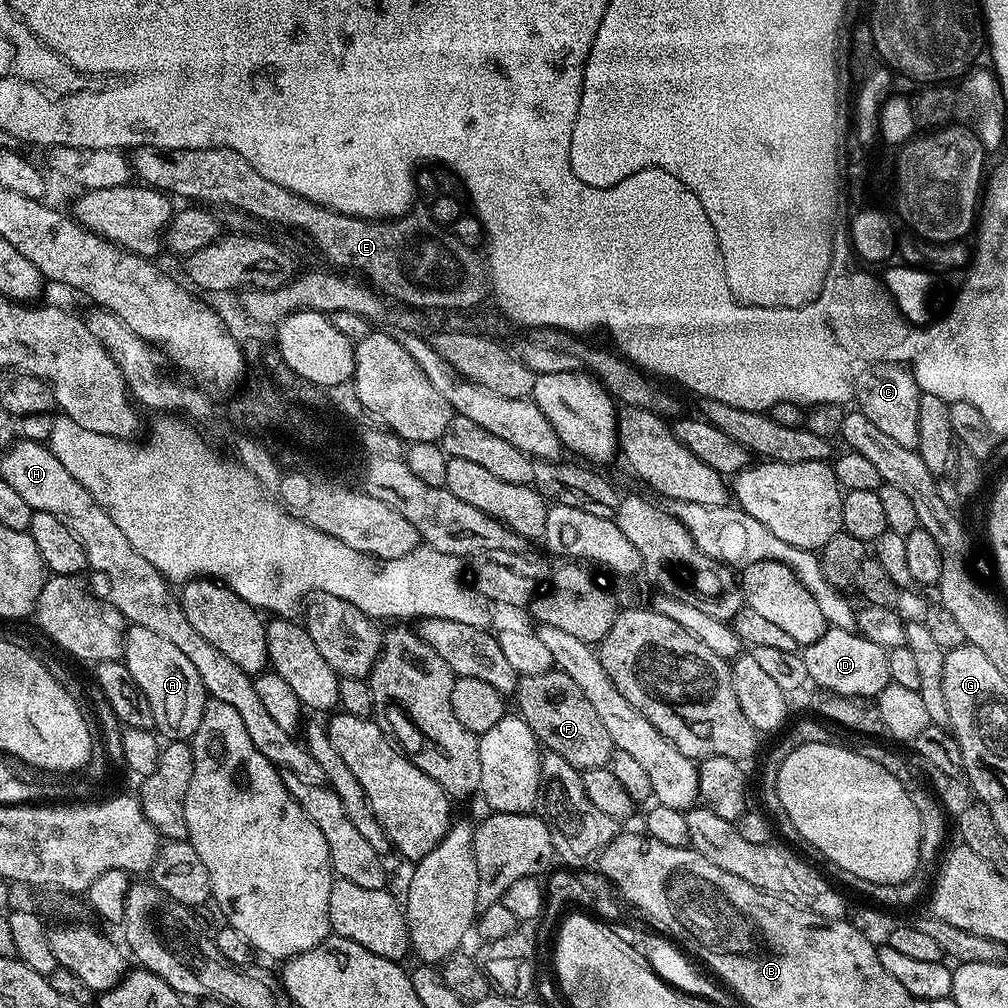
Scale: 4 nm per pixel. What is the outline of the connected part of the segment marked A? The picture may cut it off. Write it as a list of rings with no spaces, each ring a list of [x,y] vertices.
[[[132,626],[127,629],[124,638],[122,662],[130,674],[134,674],[134,682],[138,682],[142,694],[146,694],[146,702],[150,702],[150,710],[154,710],[155,731],[168,742],[191,741],[202,722],[210,697],[190,658],[186,658],[174,642],[166,642],[166,638],[154,634],[154,630]]]

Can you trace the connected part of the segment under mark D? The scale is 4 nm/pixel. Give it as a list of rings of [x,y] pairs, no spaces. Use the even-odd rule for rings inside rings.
[[[829,627],[822,638],[803,645],[802,655],[806,662],[808,680],[831,692],[875,698],[890,682],[886,649],[870,642],[856,630],[847,632],[841,628]]]

